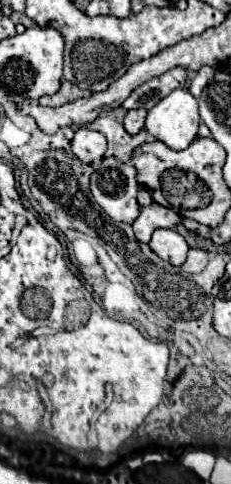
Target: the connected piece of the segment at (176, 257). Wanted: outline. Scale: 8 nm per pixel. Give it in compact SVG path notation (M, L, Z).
M157 229L149 241L149 247L153 253L157 253L163 261L171 265L183 265L189 251L185 239L173 229Z

